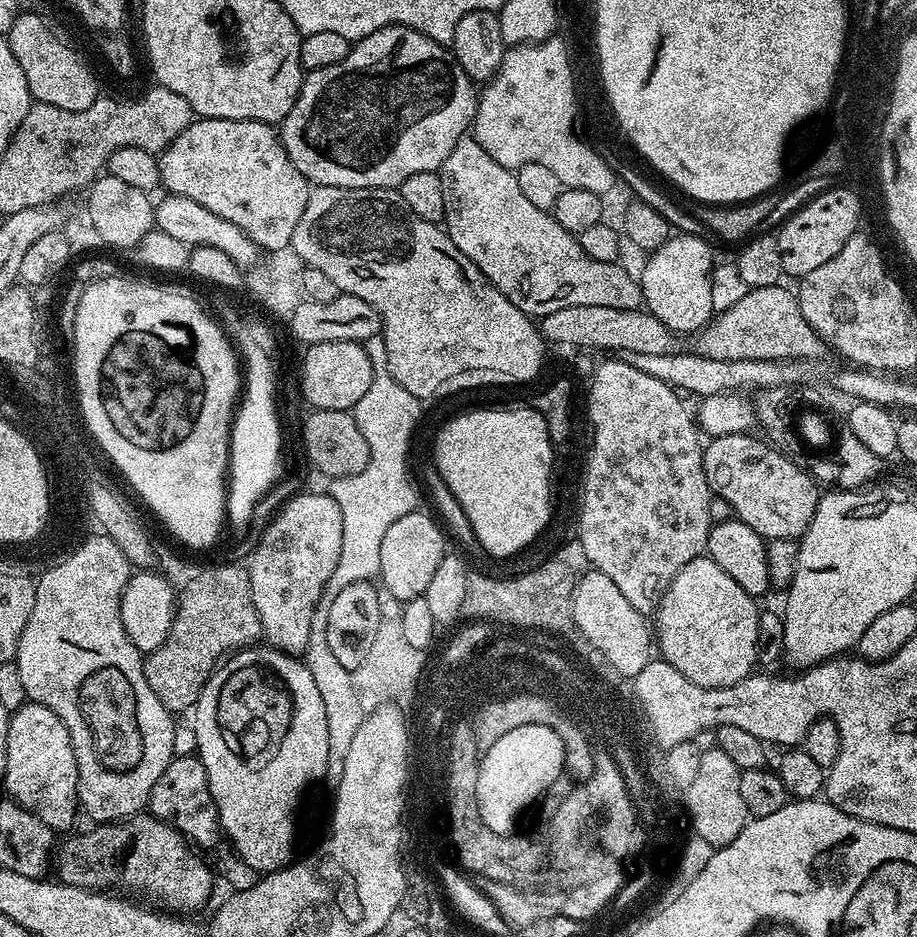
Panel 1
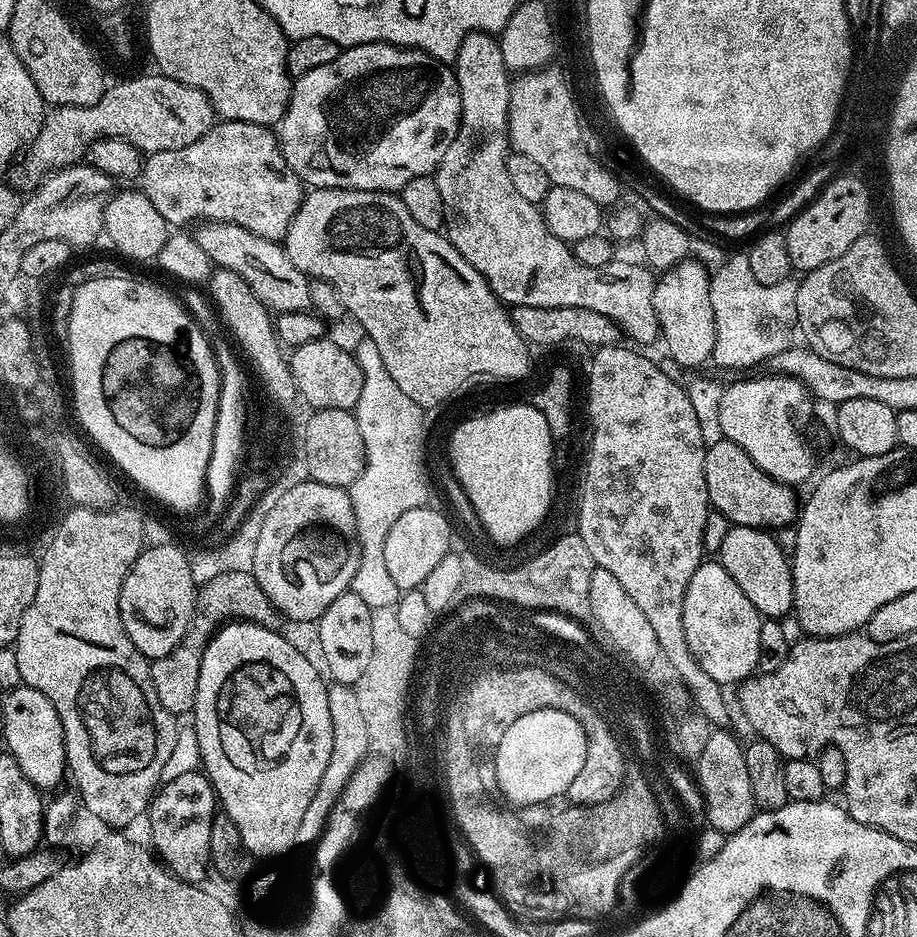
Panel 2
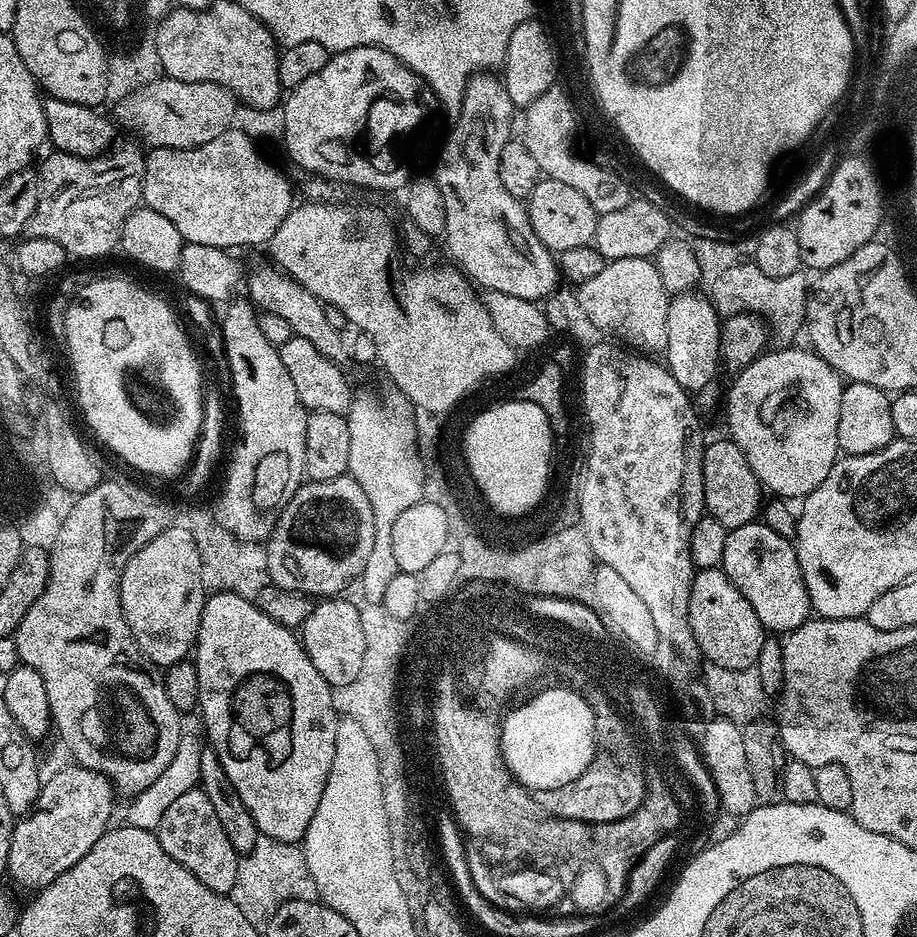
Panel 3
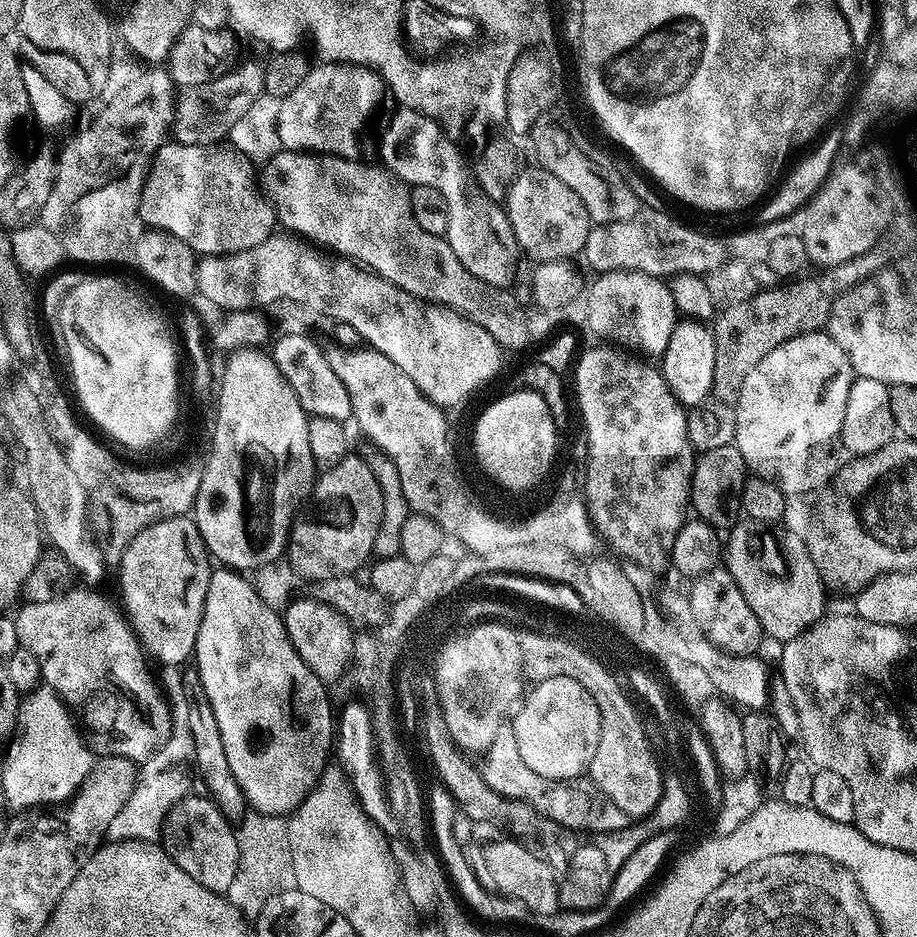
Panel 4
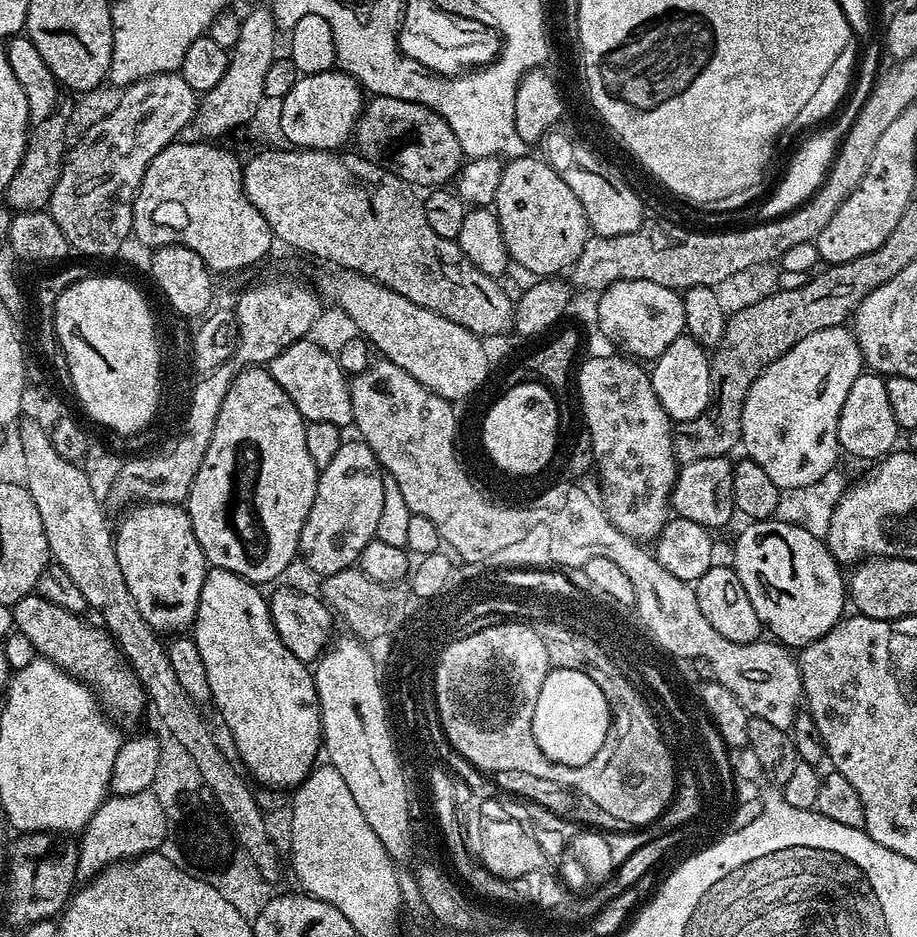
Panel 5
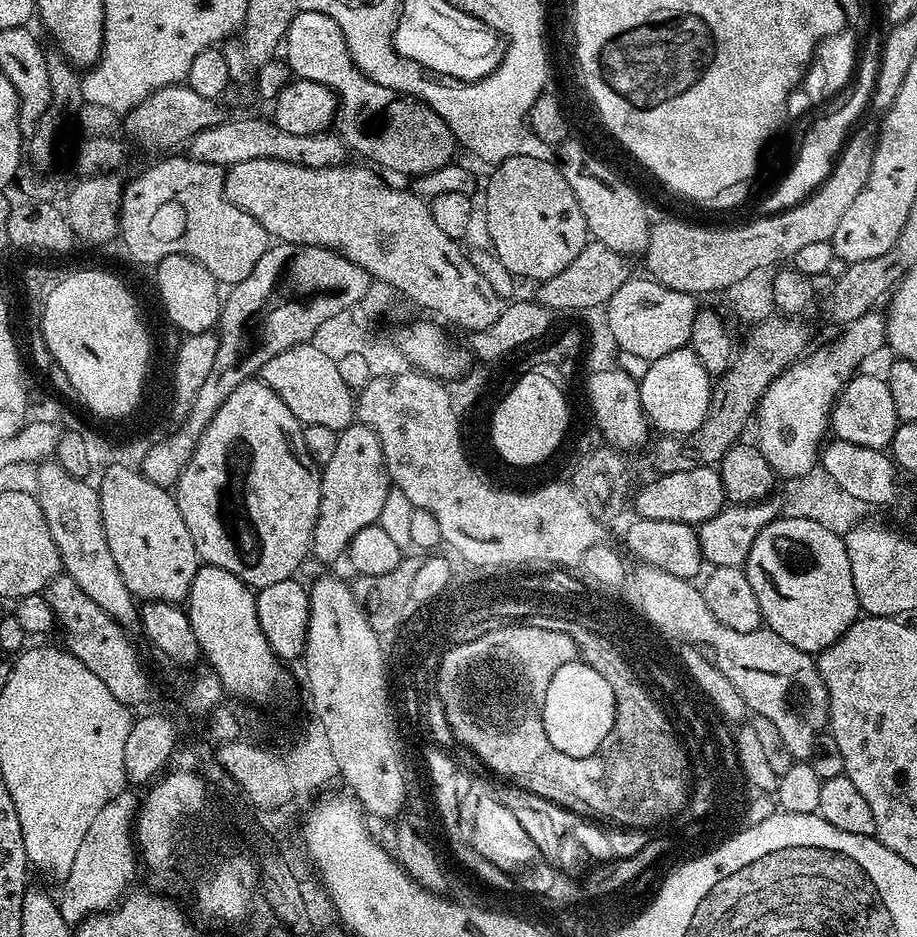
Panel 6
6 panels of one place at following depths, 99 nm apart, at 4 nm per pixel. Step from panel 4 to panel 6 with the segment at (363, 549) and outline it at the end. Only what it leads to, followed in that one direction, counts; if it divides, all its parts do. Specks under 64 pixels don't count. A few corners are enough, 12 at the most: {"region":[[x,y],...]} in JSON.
{"region":[[340,433],[320,474],[311,555],[341,559],[379,521],[389,487],[379,438]]}

